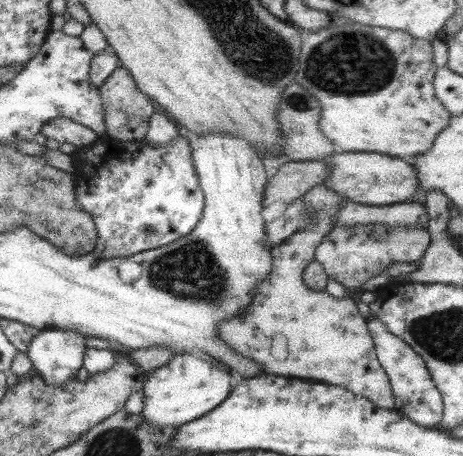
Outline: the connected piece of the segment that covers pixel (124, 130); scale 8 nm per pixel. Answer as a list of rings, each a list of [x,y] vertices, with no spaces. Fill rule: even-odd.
[[[117,68],[98,89],[106,105],[107,134],[119,141],[142,141],[150,128],[150,118],[159,109],[149,96],[139,90],[127,68]]]

